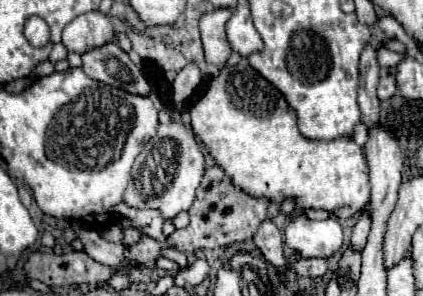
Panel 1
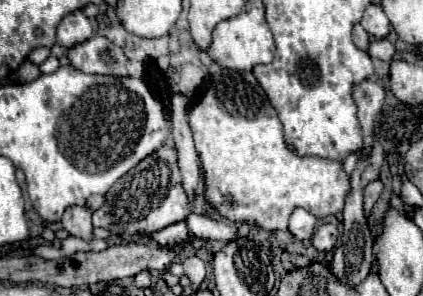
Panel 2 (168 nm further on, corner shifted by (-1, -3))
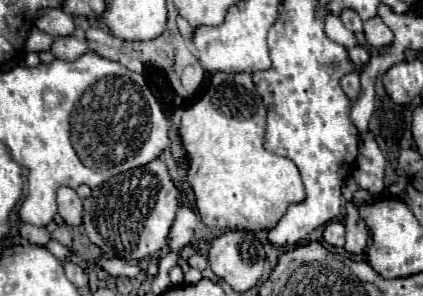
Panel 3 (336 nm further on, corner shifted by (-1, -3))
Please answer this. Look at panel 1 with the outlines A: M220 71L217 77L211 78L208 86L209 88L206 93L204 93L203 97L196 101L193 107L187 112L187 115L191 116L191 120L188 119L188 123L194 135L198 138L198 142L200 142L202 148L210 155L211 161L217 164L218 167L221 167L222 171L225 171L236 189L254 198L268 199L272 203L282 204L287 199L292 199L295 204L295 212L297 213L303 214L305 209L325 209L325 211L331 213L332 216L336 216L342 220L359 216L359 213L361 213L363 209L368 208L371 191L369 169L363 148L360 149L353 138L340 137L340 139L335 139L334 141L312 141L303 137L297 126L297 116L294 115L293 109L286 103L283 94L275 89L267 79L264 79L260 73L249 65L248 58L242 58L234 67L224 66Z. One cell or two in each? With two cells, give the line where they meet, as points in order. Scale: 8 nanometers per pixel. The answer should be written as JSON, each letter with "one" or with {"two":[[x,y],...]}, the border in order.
{"A":"one"}

